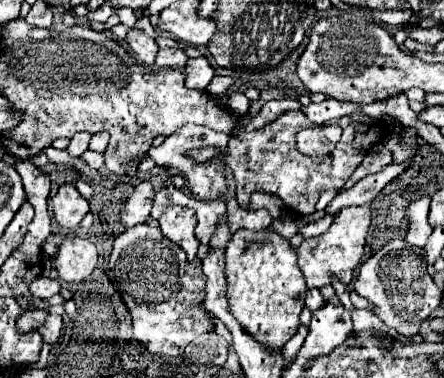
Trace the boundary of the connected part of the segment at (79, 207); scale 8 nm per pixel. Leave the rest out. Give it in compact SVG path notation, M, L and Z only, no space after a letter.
M63 184L53 196L55 220L69 230L75 230L87 212L89 212L89 204L79 194L75 184Z

